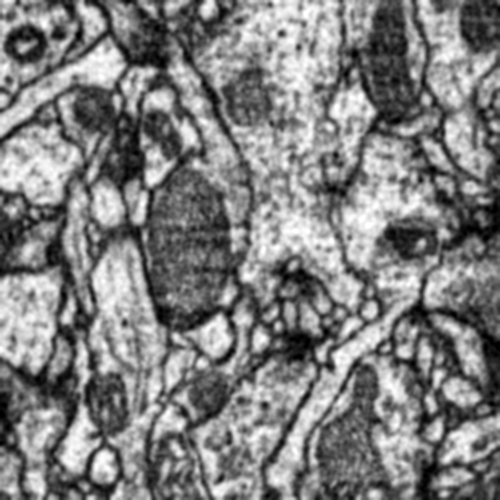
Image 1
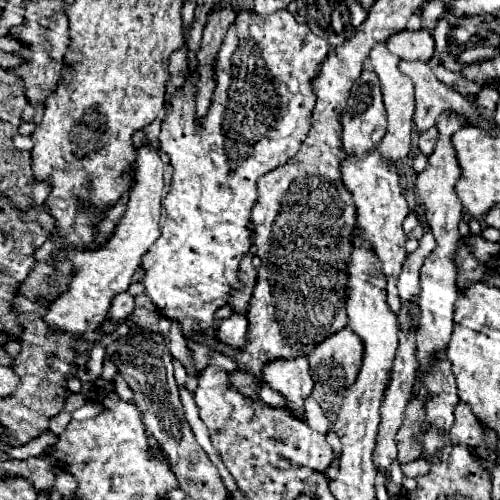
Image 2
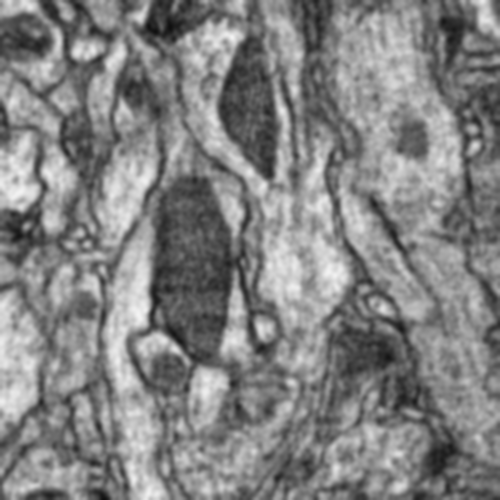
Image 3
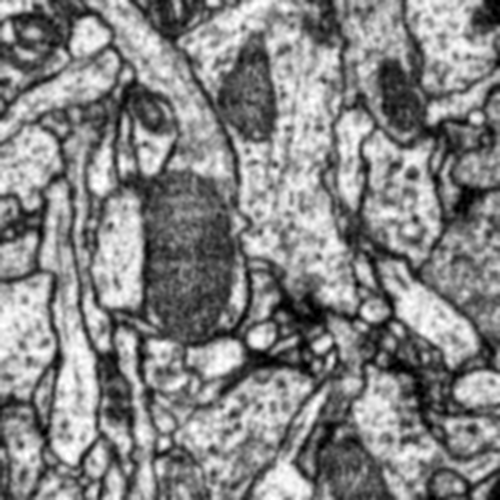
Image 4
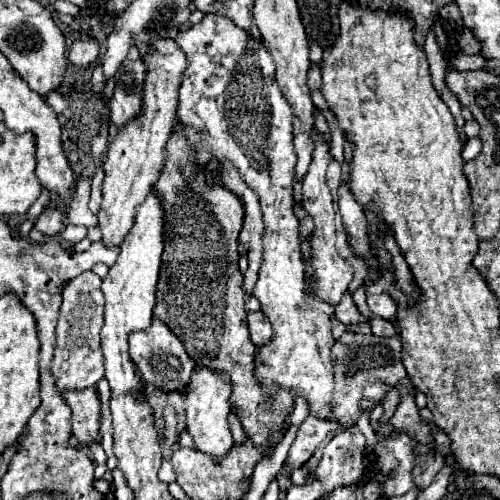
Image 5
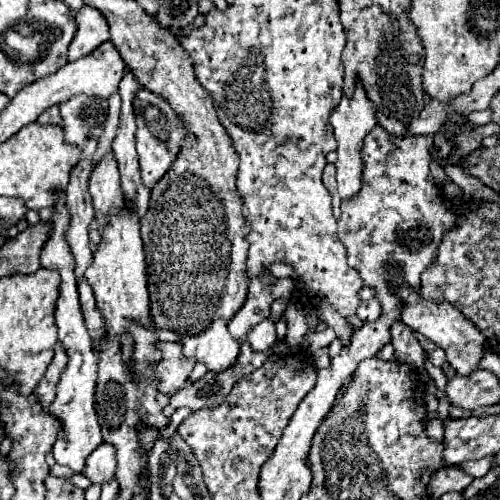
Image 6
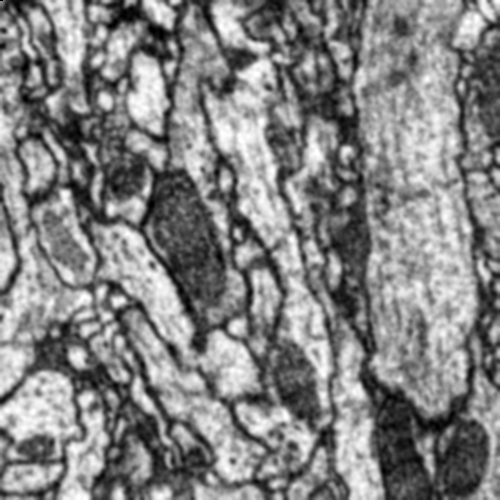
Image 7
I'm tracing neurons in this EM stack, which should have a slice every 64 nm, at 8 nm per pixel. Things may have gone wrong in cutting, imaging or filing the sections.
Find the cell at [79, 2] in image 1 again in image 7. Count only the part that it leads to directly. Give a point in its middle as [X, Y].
[160, 492]

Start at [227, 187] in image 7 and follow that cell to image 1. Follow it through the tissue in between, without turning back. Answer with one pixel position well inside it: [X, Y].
[262, 336]

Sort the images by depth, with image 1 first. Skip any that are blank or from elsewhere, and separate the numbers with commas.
1, 6, 4, 2, 3, 5, 7

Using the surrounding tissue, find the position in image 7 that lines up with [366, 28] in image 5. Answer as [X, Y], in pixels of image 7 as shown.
[437, 416]

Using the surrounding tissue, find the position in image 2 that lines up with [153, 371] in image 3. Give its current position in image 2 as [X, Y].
[346, 371]

